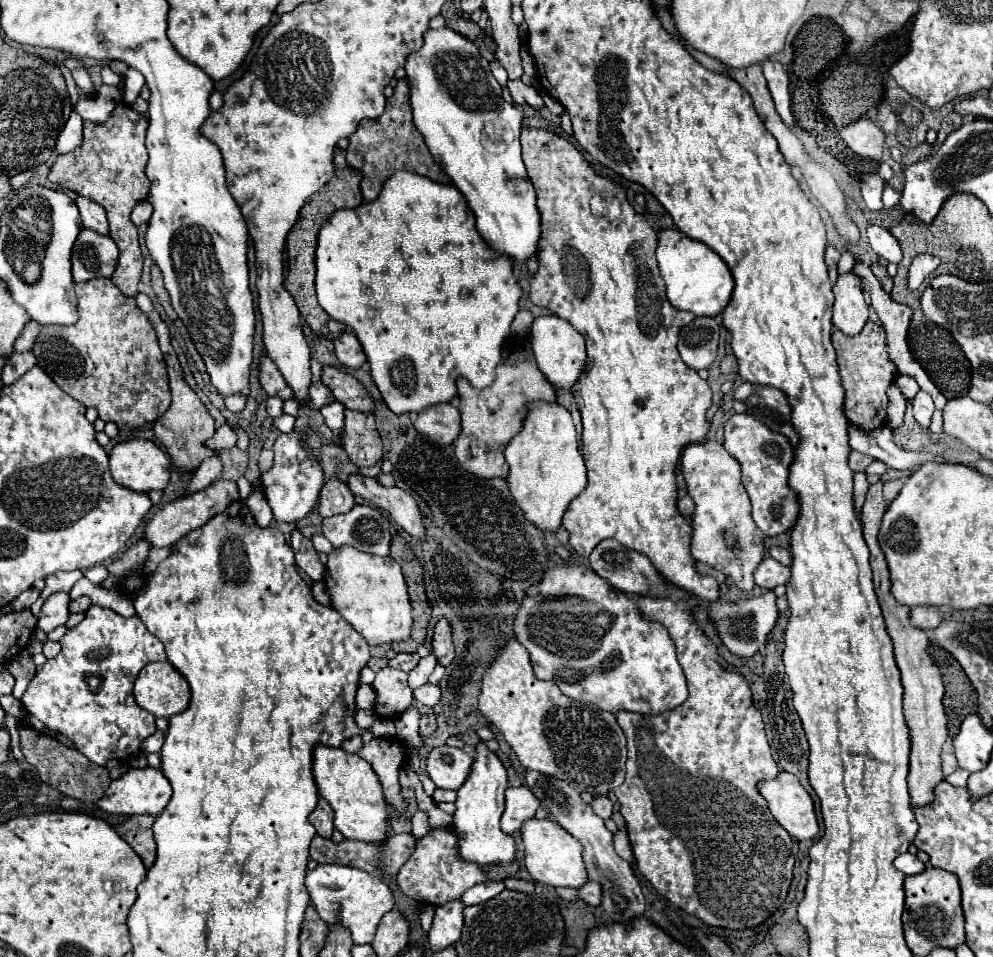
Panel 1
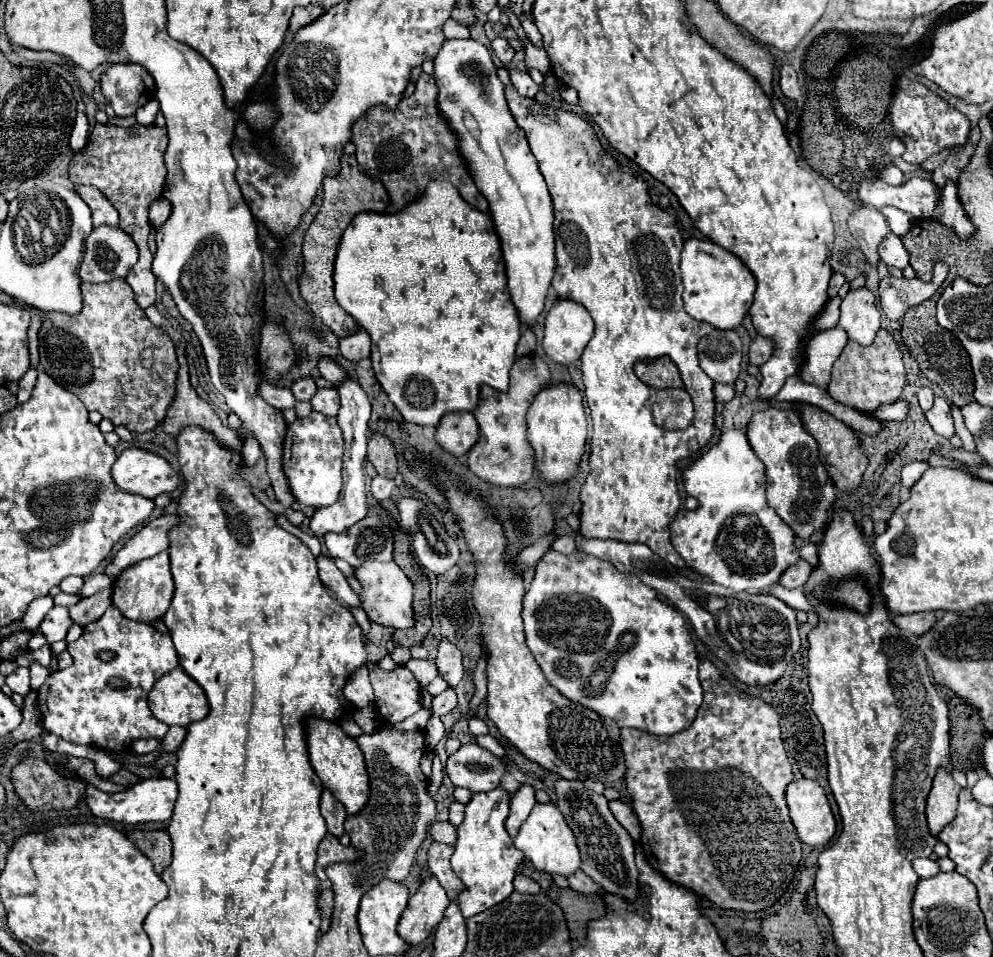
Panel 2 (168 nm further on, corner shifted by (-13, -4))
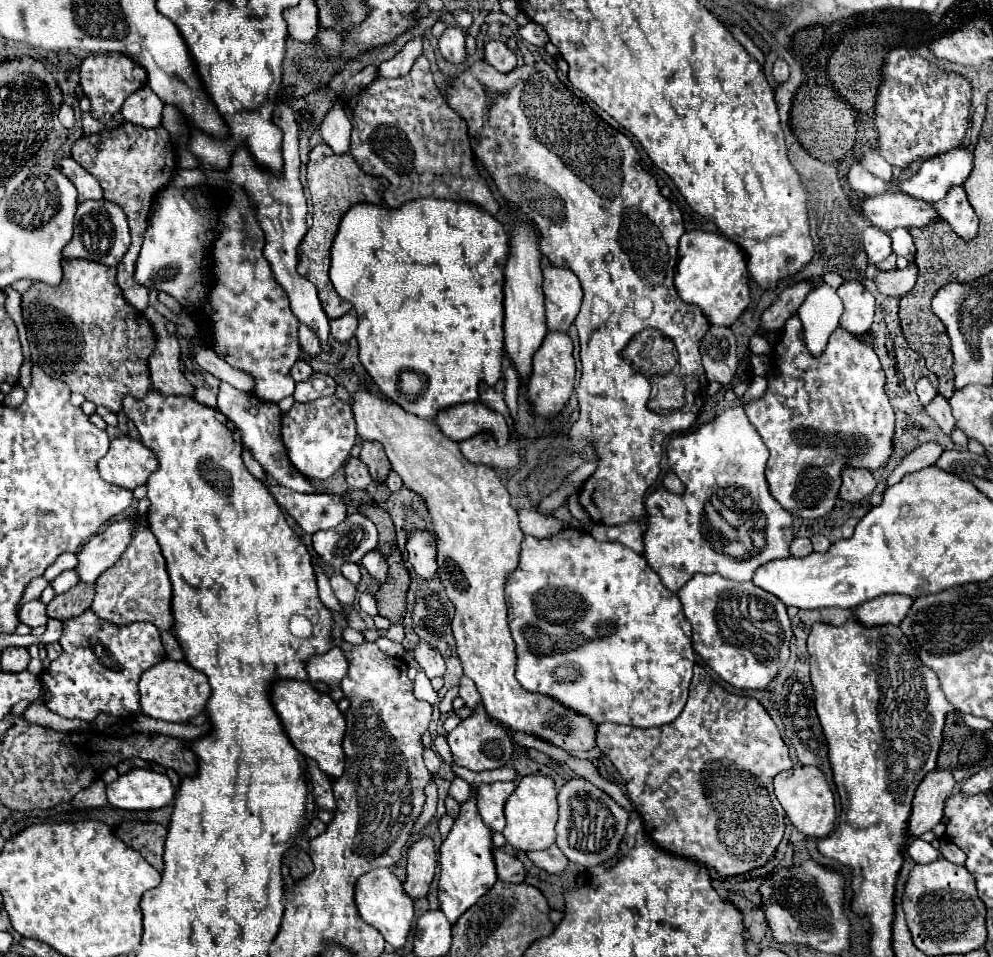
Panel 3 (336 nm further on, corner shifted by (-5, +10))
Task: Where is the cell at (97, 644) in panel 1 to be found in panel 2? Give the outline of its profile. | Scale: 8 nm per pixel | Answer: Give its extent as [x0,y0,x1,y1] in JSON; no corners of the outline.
[37,606,179,752]

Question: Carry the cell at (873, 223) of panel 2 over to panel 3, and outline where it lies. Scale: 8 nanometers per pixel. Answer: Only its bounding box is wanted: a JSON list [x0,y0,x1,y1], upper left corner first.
[861,194,939,233]

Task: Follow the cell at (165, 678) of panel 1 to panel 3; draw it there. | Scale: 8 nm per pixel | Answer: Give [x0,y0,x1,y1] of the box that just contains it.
[139,660,211,722]

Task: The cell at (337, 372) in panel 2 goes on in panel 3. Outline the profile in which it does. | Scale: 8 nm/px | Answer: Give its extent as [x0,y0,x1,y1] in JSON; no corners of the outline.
[299,326,321,356]

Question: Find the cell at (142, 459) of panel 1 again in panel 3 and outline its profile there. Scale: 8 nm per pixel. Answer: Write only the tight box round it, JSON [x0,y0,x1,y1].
[99,436,157,490]

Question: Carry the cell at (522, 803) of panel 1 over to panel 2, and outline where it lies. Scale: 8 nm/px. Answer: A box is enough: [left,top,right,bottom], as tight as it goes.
[505,784,537,838]

